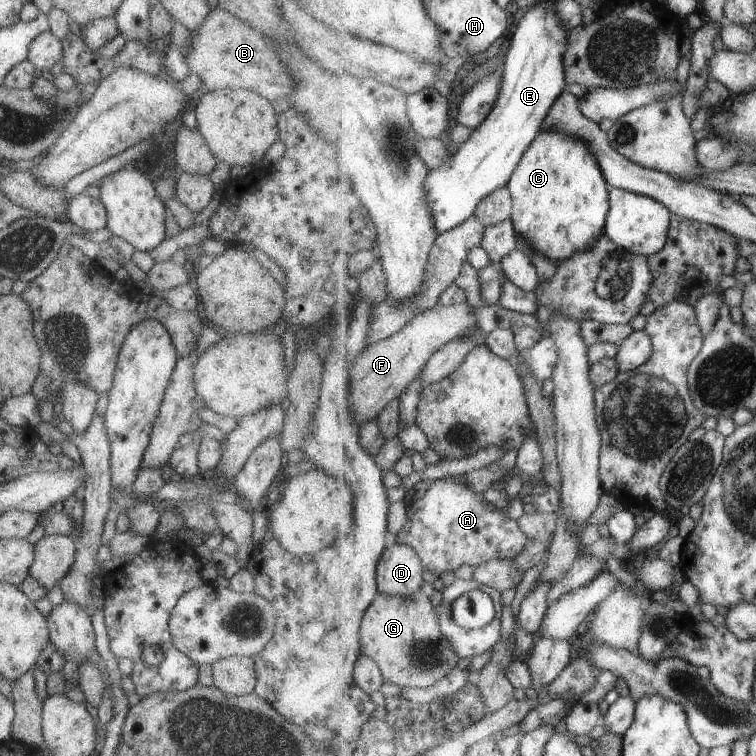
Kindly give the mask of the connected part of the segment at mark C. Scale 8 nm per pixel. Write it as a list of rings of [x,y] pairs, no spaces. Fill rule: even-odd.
[[[561,130],[540,132],[521,159],[508,187],[514,204],[511,218],[518,236],[527,238],[531,248],[553,260],[555,266],[569,262],[569,258],[581,254],[583,250],[593,250],[593,246],[603,238],[611,208],[611,186],[603,174],[597,155],[593,154],[589,143],[583,138],[569,136]]]

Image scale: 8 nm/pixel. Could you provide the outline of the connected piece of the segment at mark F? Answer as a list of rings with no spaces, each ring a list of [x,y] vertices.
[[[437,303],[431,310],[425,310],[413,318],[397,334],[367,346],[364,352],[353,362],[352,368],[352,401],[355,414],[360,424],[377,419],[382,410],[405,392],[405,388],[421,374],[425,365],[435,352],[447,342],[477,330],[477,316],[469,304],[443,306]]]

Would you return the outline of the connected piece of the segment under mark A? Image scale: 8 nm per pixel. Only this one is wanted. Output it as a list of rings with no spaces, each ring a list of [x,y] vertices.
[[[446,476],[433,481],[422,498],[408,505],[408,519],[392,541],[413,546],[420,554],[424,570],[438,577],[469,564],[473,568],[483,561],[514,559],[525,550],[528,534],[517,519],[507,518],[501,509],[491,506],[469,488],[465,476]]]

